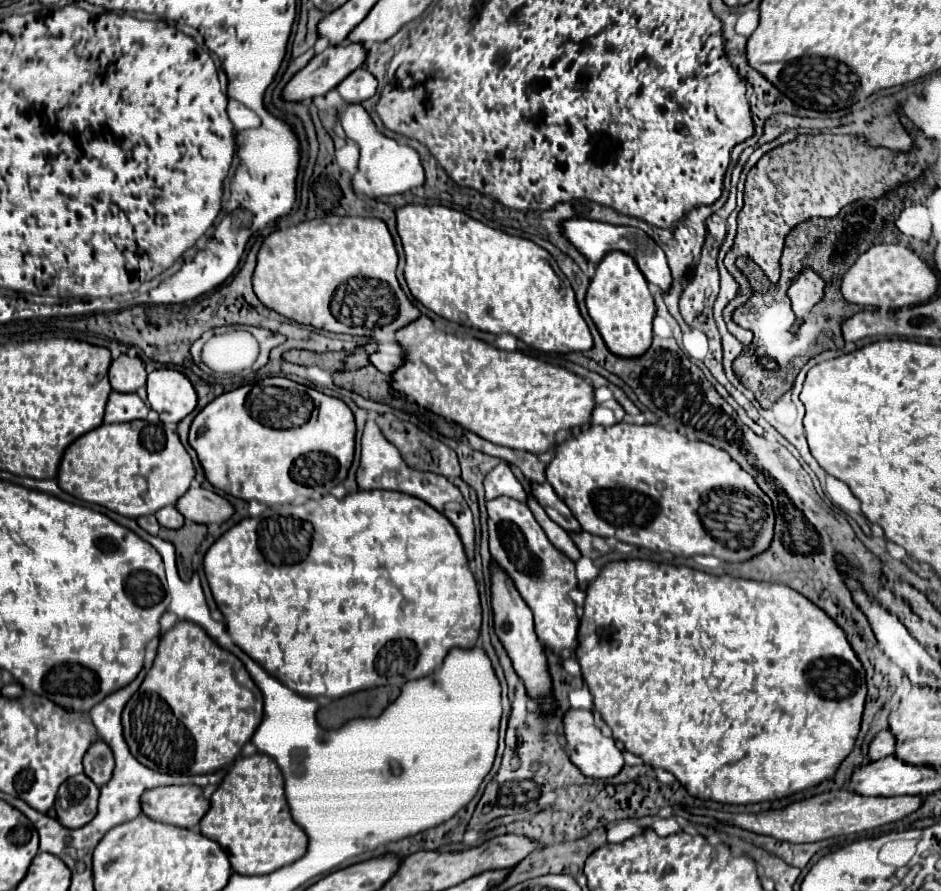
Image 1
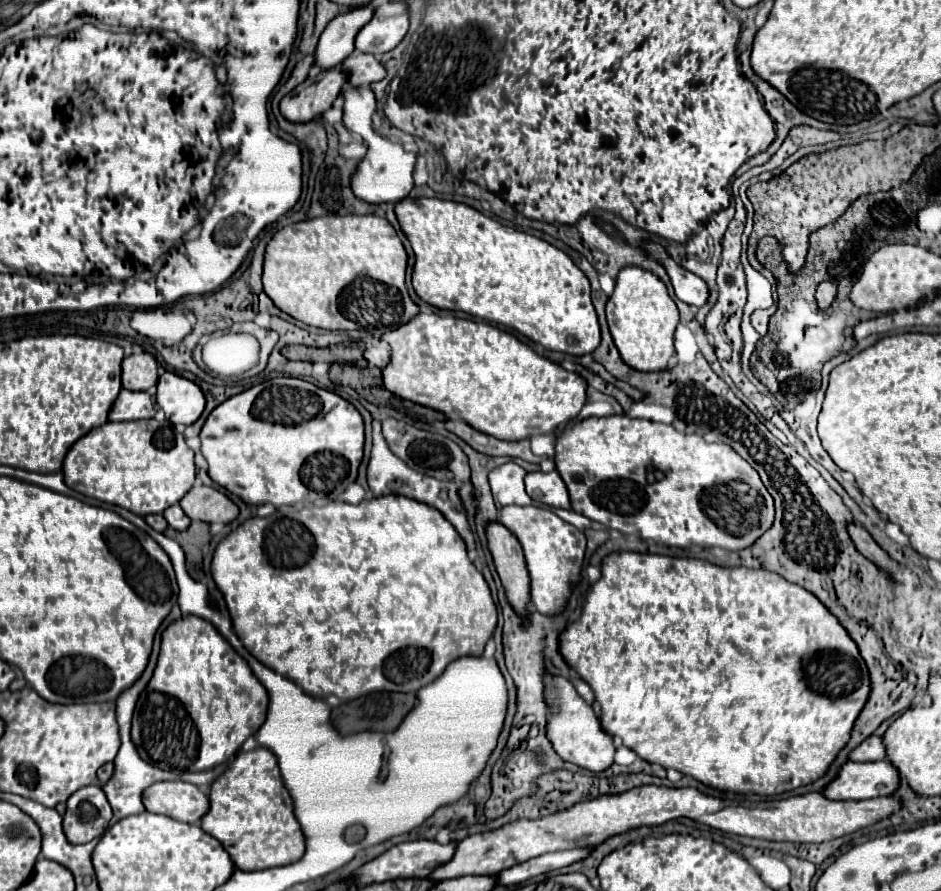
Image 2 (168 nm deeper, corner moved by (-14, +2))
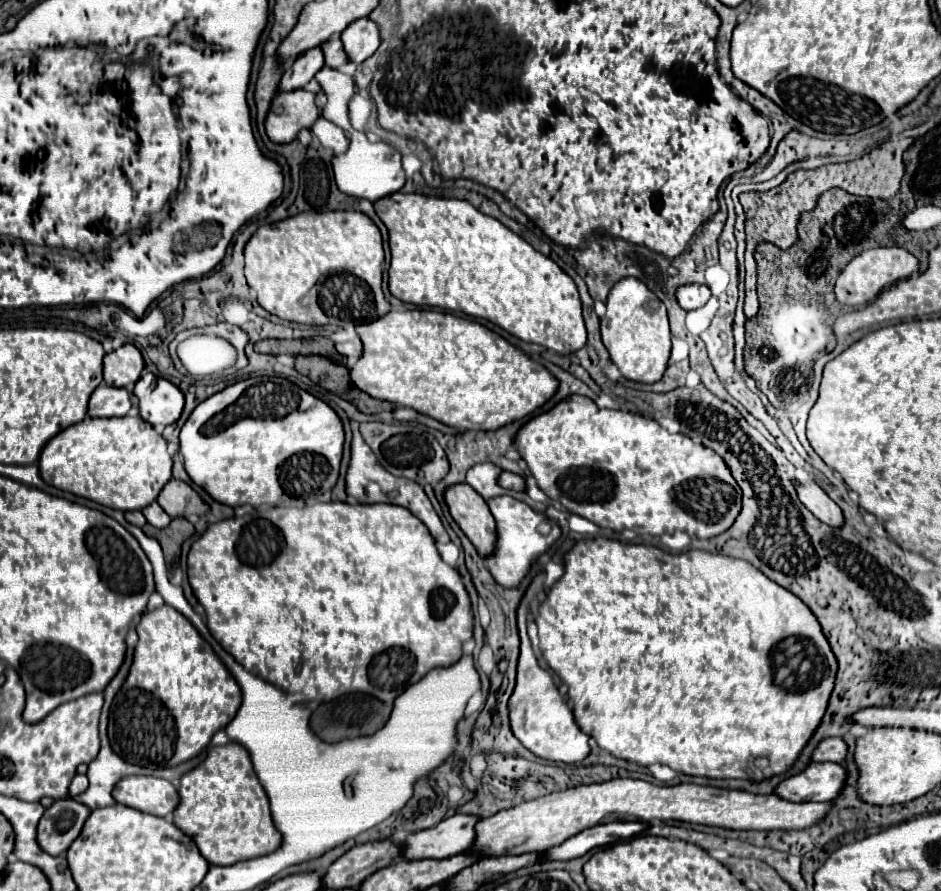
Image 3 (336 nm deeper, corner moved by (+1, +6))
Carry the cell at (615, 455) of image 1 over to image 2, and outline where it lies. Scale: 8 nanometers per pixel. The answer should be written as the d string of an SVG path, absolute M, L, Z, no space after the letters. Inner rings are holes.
M613 414L607 418L585 418L579 424L575 424L571 430L565 430L563 436L559 438L557 446L555 446L555 464L557 464L557 472L563 472L563 482L569 490L569 498L571 498L571 508L583 516L587 516L589 520L595 520L607 528L619 530L623 534L631 534L631 536L639 536L643 540L655 540L661 542L665 546L677 546L677 548L691 548L691 546L701 546L701 548L725 548L731 552L737 550L745 550L751 544L755 544L757 538L761 538L775 520L775 506L773 506L773 498L767 492L767 488L763 486L759 474L753 470L753 466L749 466L747 460L743 460L731 446L727 444L709 444L705 442L701 436L695 434L685 434L675 430L671 424L657 424L651 420L639 420L639 418L629 418L625 414Z

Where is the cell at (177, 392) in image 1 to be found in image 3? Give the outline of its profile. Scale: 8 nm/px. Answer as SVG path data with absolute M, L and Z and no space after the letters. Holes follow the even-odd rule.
M148 372L136 382L134 394L138 398L140 416L152 426L174 424L184 408L182 392L168 380Z

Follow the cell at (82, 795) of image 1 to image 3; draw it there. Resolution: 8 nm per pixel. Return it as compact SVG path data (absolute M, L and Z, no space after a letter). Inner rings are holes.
M56 800L40 818L38 846L52 856L64 854L78 838L88 814L90 808L76 800Z

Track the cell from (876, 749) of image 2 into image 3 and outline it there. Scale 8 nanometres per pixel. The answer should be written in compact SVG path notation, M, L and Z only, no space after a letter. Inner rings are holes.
M824 738L812 752L812 762L836 762L842 764L848 746L842 738Z

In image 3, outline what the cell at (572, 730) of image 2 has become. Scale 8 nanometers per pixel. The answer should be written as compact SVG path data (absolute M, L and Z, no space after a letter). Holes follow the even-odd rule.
M528 600L522 602L522 608L516 614L518 636L520 636L520 658L518 658L516 688L508 700L512 734L520 740L520 744L524 748L534 752L538 758L574 764L574 762L584 760L590 754L588 736L576 726L572 710L570 710L568 702L560 696L550 674L546 670L542 670L536 662L536 656L532 652L532 646L530 646L530 640L526 634L526 610L528 610Z

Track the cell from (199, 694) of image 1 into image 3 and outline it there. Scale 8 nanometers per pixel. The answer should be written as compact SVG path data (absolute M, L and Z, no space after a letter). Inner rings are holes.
M160 606L156 610L146 610L142 620L136 624L138 644L134 650L134 662L130 666L128 678L116 694L110 720L108 738L110 746L120 758L142 768L172 768L200 754L212 740L212 736L222 730L238 712L242 702L240 688L220 658L214 654L212 646L194 630L188 618L170 606Z

